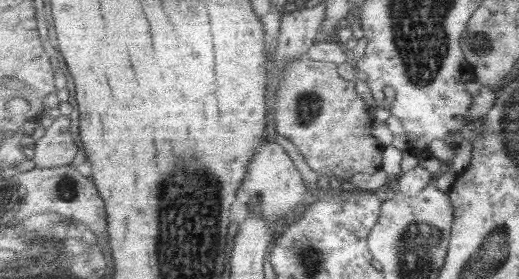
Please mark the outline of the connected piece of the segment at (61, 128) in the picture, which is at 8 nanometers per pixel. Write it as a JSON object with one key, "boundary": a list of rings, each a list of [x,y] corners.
{"boundary":[[[69,115],[55,119],[46,134],[36,143],[34,160],[37,167],[50,168],[74,165],[76,153],[80,151],[76,137],[72,135],[74,121]]]}

